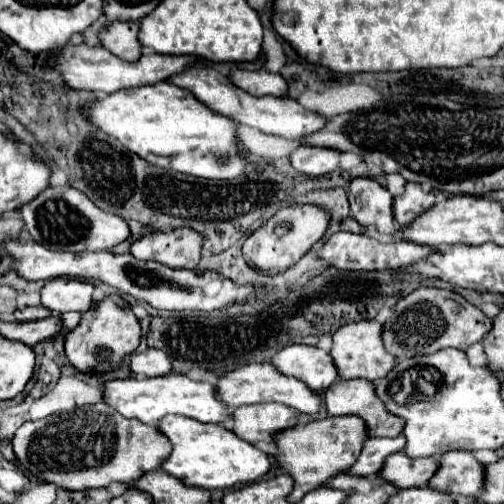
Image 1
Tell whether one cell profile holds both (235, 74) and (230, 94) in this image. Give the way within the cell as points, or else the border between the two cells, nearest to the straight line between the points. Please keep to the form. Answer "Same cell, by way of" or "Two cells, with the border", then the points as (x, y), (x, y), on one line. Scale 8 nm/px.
Two cells, with the border (228, 76), (228, 79), (236, 87), (240, 87), (240, 89), (247, 91), (250, 95), (255, 95), (256, 97), (266, 95), (286, 97)

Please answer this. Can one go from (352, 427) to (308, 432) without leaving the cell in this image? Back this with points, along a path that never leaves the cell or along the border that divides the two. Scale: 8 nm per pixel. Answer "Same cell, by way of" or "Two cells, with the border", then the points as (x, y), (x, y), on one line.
Same cell, by way of (326, 430)

